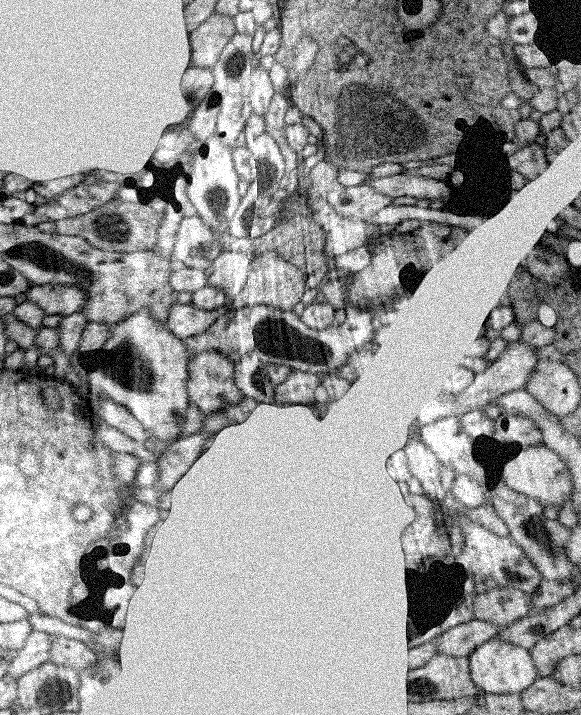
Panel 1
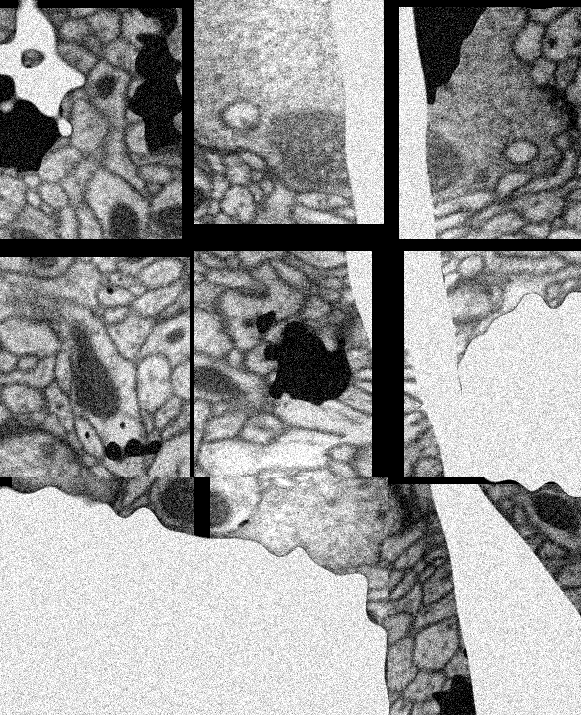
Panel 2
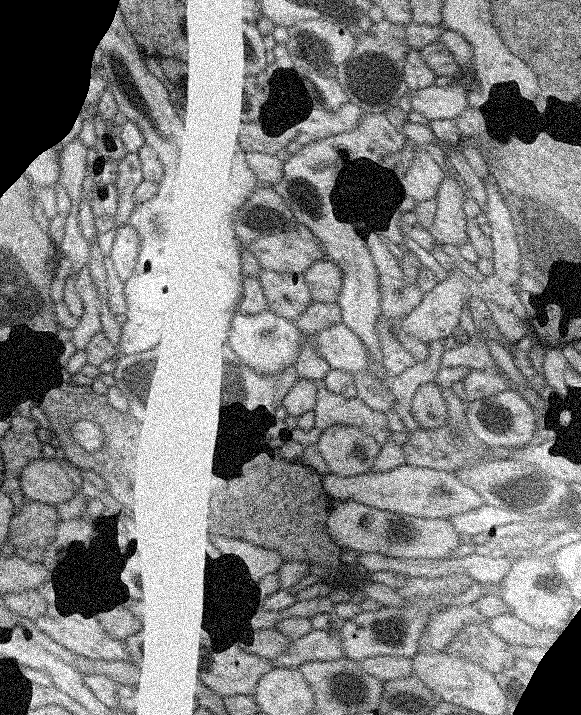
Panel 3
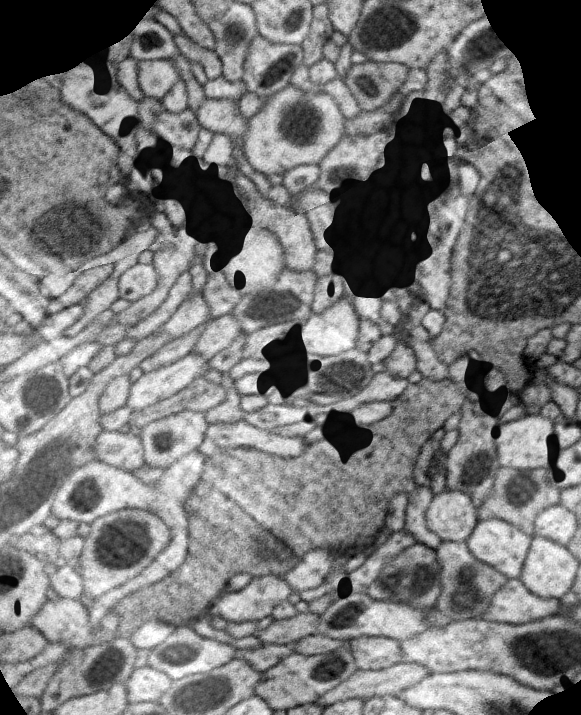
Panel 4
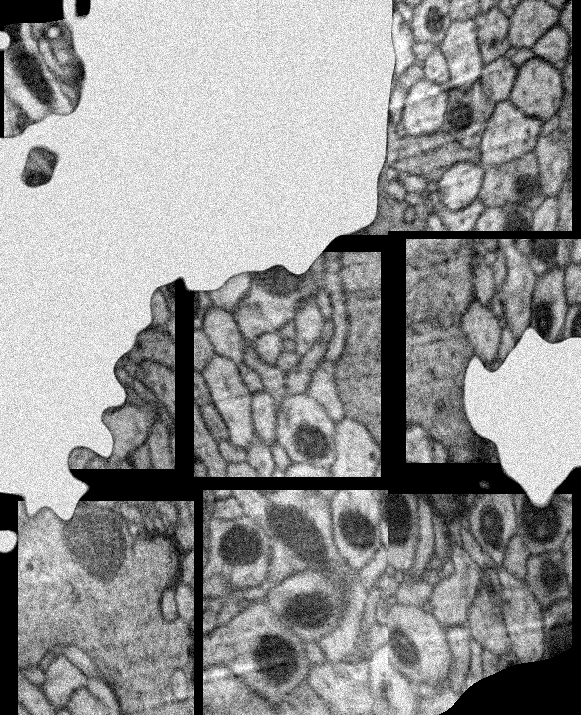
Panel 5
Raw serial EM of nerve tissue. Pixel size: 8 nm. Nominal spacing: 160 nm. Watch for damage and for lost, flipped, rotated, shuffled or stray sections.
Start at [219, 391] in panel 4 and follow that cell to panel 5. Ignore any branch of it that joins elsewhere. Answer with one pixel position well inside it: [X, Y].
[264, 418]

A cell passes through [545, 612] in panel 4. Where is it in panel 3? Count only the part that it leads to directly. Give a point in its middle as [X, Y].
[9, 575]

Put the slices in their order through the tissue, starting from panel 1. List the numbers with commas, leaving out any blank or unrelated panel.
1, 2, 3, 5, 4

